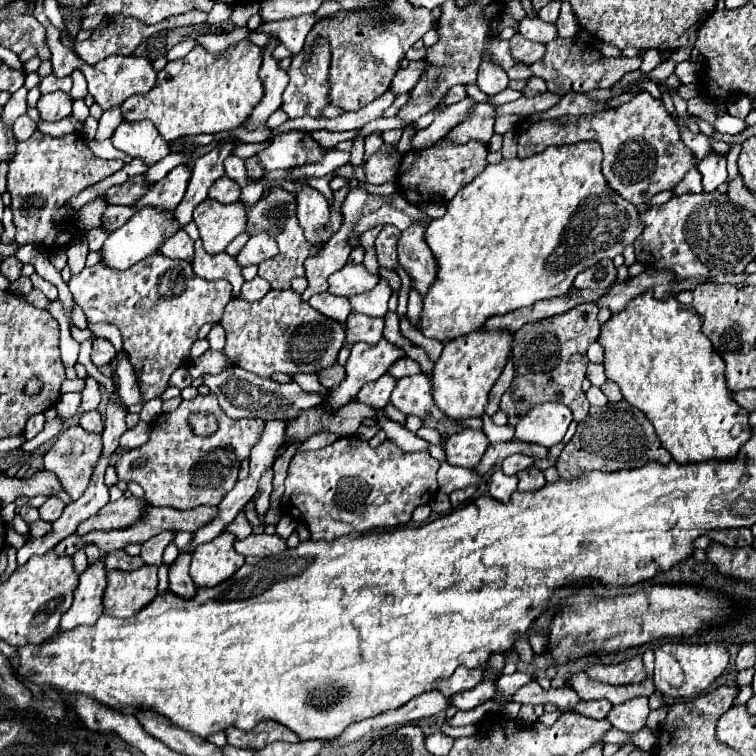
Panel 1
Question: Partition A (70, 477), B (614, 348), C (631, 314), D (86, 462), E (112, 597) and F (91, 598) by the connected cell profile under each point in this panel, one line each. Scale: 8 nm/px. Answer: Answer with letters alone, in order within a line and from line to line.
A D
B C
E
F

